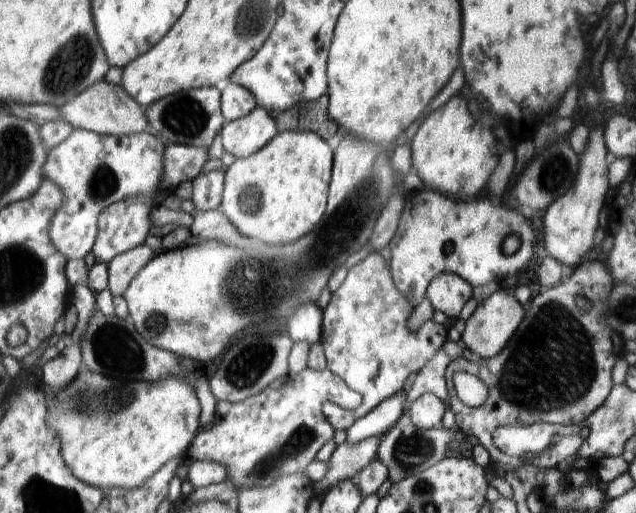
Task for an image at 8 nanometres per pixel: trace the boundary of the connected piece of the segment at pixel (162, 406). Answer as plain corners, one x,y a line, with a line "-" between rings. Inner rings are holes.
82,366
77,377
65,389
54,392
55,397
49,403
49,427
59,435
65,465
81,481
101,490
139,489
167,461
175,459
177,455
187,454
187,447
192,445
193,437
198,435
199,401
193,387
181,377
167,377
153,383
139,379
121,381
101,373
91,373

